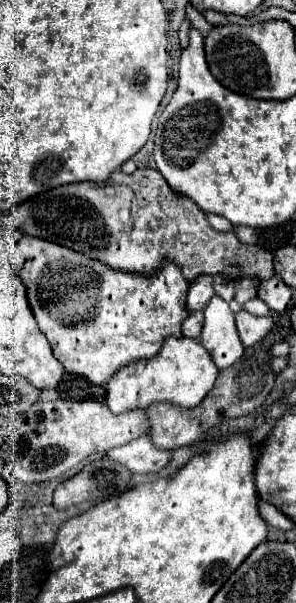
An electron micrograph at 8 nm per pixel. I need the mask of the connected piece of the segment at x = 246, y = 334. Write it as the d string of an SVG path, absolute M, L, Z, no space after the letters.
M239 311L235 315L235 323L237 323L241 343L245 347L253 347L273 329L273 317L255 317L247 311Z

